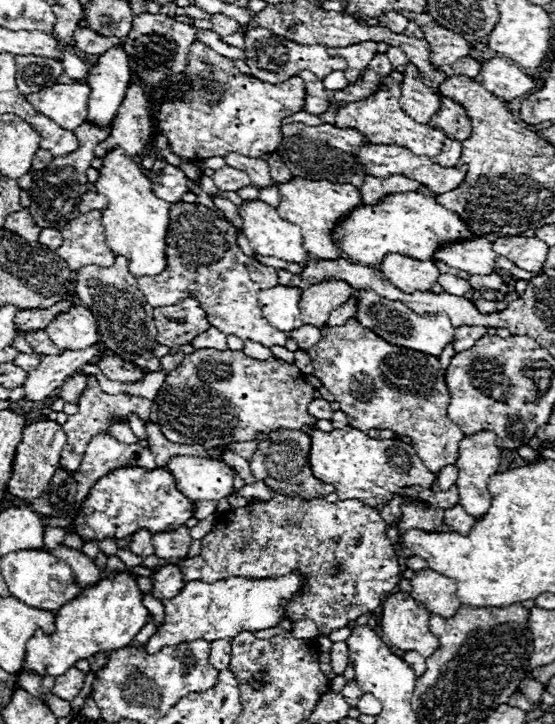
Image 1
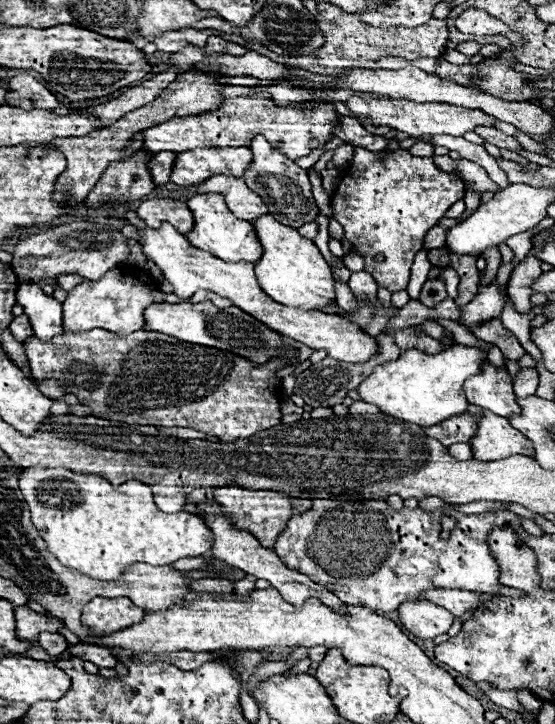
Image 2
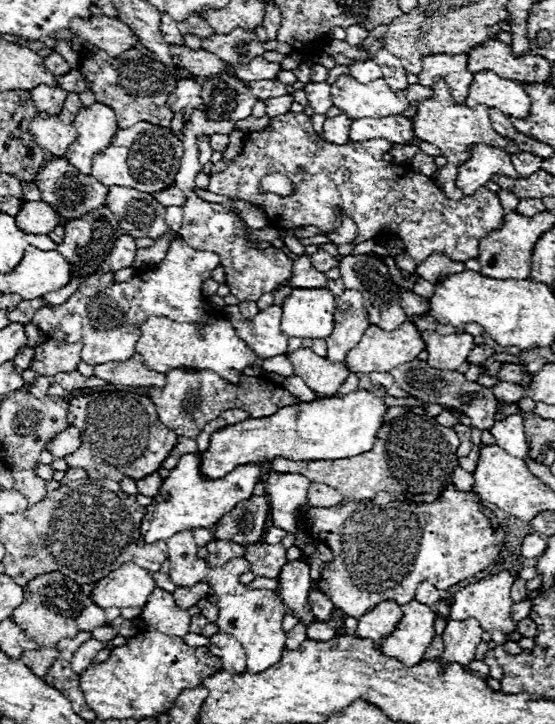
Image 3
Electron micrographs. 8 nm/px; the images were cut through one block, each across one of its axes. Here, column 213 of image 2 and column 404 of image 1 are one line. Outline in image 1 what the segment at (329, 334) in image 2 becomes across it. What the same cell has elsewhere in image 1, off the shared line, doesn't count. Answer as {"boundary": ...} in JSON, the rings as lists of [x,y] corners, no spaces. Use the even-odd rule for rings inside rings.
{"boundary":[[[388,254],[378,268],[402,292],[428,292],[440,276],[432,260],[414,260],[402,254]]]}

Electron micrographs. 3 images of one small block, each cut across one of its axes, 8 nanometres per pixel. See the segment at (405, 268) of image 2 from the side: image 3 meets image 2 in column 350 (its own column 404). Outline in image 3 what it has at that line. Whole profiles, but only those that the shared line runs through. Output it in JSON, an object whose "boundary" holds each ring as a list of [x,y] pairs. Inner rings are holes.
{"boundary":[[[286,112],[284,116],[272,118],[270,124],[260,130],[260,132],[250,132],[244,138],[244,148],[240,152],[240,156],[232,158],[226,166],[226,170],[208,176],[208,192],[232,198],[232,200],[246,200],[254,206],[258,206],[260,210],[266,212],[266,216],[276,222],[282,224],[284,228],[302,228],[302,226],[316,226],[320,230],[336,230],[342,224],[342,216],[336,214],[336,208],[342,208],[342,214],[352,218],[358,226],[358,240],[370,240],[380,236],[382,232],[394,234],[394,237],[404,242],[404,252],[408,256],[412,256],[412,260],[418,264],[422,264],[428,256],[432,254],[446,254],[450,260],[454,262],[466,262],[470,258],[478,258],[480,250],[480,240],[490,234],[492,230],[498,230],[504,222],[504,208],[498,200],[498,194],[488,190],[488,188],[480,188],[474,196],[462,198],[460,202],[454,202],[450,198],[446,198],[446,194],[438,188],[438,184],[420,174],[414,172],[410,164],[400,162],[400,164],[392,164],[388,160],[384,160],[384,154],[388,154],[392,148],[390,142],[386,140],[366,140],[366,142],[346,142],[342,146],[338,144],[330,144],[322,138],[318,138],[314,134],[312,128],[312,118],[306,116],[304,112]],[[270,172],[278,172],[288,176],[294,184],[296,184],[296,194],[292,196],[276,196],[276,194],[260,194],[258,186],[262,176],[270,174]]]}

